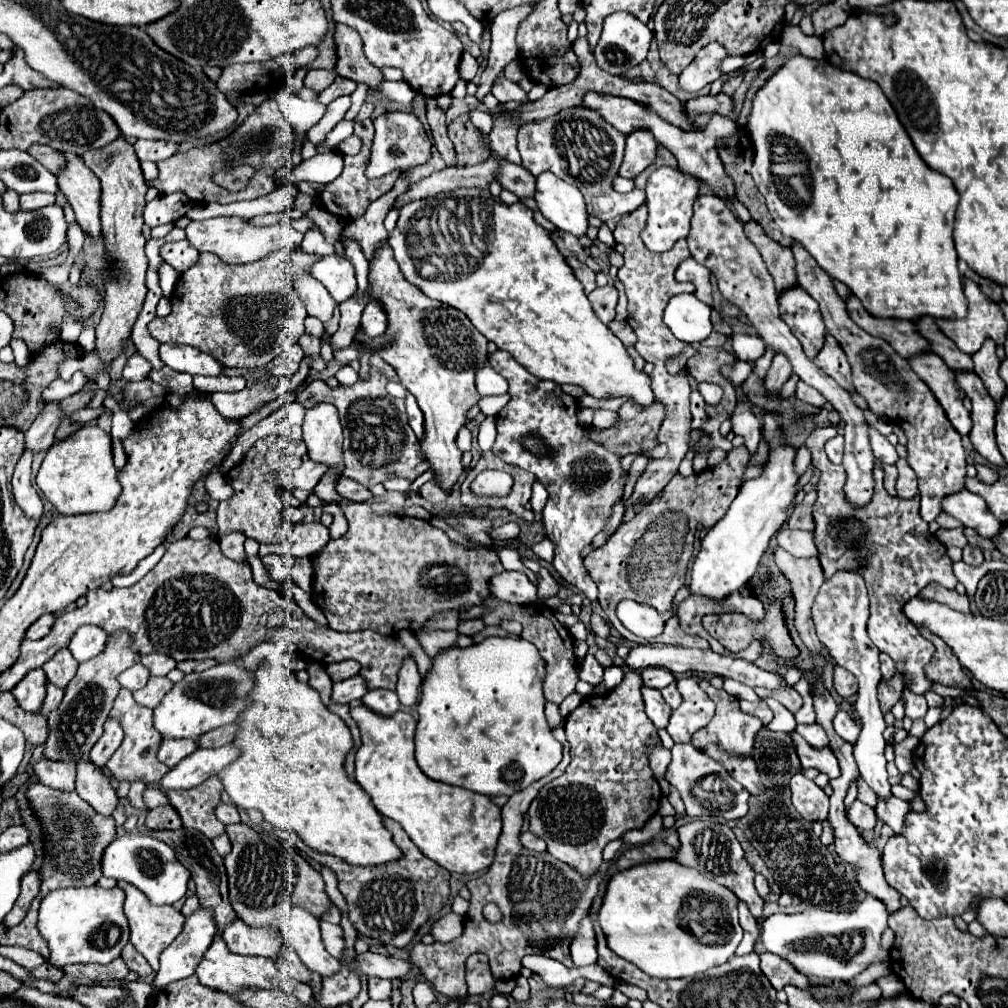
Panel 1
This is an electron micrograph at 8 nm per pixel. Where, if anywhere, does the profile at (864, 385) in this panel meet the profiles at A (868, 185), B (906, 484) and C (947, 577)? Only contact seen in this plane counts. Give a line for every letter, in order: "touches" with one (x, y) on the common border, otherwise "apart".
A: touches (813, 258)
B: touches (914, 473)
C: touches (919, 509)

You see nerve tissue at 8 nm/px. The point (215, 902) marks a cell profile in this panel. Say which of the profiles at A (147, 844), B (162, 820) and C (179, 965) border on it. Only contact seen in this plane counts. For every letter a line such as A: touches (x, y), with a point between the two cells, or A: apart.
A: touches (173, 850)
B: touches (165, 829)
C: touches (213, 916)

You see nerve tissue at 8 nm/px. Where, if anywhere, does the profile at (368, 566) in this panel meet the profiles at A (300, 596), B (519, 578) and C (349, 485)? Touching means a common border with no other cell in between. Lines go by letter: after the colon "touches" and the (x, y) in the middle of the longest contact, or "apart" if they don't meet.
A: touches (320, 609)
B: touches (491, 579)
C: touches (353, 500)

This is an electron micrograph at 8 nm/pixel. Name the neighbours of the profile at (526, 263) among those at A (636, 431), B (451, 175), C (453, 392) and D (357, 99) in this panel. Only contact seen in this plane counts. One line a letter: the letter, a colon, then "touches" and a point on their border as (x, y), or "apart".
A: touches (640, 404)
B: touches (445, 191)
C: touches (432, 297)
D: apart

